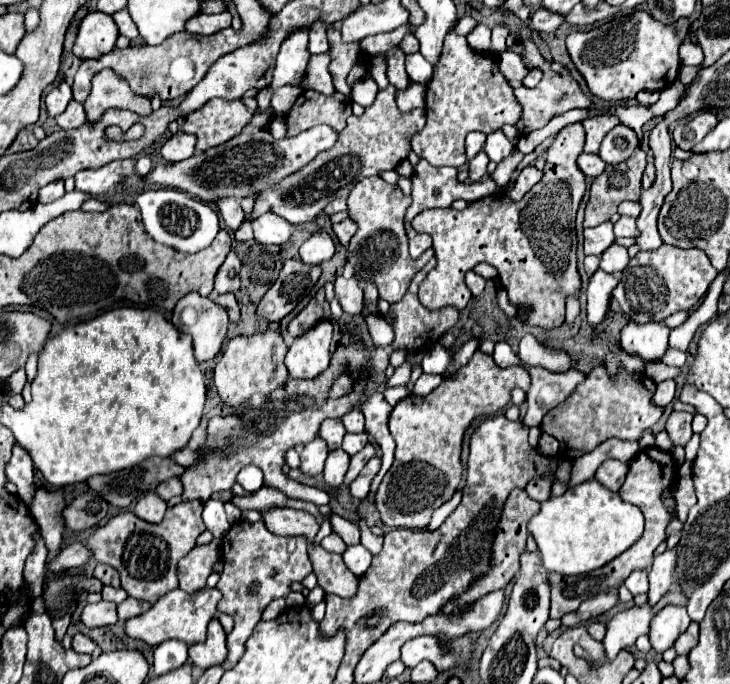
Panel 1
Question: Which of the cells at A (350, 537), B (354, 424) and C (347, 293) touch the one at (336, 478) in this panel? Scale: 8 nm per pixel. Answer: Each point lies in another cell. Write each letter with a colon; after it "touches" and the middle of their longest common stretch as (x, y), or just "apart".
A: apart
B: apart
C: apart

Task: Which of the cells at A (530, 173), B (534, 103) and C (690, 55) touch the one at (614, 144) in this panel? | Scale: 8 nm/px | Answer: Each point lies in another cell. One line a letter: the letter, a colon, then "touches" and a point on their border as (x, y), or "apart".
A: apart
B: apart
C: apart

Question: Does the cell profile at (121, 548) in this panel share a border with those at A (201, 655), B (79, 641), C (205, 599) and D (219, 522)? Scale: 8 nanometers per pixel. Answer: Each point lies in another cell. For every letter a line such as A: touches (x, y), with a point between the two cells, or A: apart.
A: apart
B: apart
C: touches (166, 593)
D: touches (202, 516)

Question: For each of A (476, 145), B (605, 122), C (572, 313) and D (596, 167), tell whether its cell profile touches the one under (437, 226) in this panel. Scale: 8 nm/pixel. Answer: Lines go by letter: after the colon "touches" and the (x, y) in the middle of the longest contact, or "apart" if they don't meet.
A: apart
B: touches (584, 135)
C: touches (565, 305)
D: touches (578, 165)

